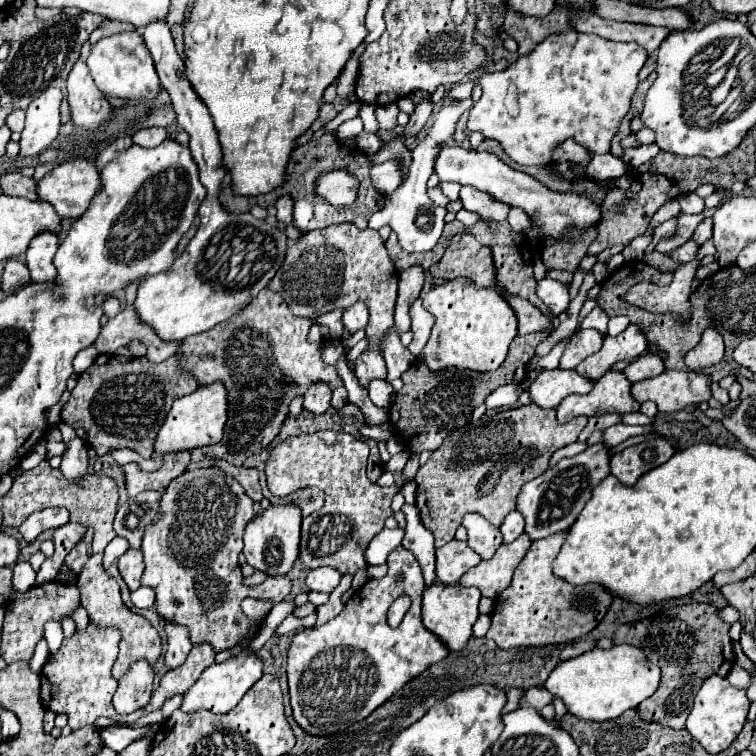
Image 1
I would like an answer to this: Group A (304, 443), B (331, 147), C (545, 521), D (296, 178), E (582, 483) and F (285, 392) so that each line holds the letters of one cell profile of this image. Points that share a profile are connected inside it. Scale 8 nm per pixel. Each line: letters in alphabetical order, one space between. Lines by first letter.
A
B D
C E
F

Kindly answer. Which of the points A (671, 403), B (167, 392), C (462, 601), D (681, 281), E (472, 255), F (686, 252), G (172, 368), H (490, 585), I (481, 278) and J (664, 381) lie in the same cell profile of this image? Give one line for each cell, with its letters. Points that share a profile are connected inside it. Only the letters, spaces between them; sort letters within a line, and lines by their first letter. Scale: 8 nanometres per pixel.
A J
B G
C
D
E I
F
H

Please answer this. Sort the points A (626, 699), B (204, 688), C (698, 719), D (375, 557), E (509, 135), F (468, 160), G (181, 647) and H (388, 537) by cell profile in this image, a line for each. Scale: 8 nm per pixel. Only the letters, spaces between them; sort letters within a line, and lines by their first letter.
A
B
C
D H
E
F
G

